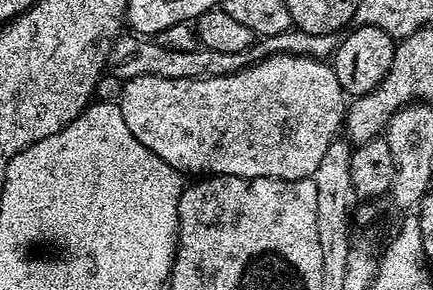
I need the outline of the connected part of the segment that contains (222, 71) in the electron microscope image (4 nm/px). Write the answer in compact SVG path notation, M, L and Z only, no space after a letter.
M291 29L284 33L259 38L251 43L248 49L244 49L240 53L216 53L216 49L208 49L201 45L194 51L180 53L177 49L164 49L164 45L160 45L153 38L139 37L133 33L122 33L109 44L104 55L104 63L109 74L118 81L125 81L141 75L155 75L169 79L211 79L243 71L246 67L251 67L252 64L265 59L271 59L274 55L307 55L309 59L326 61L333 56L339 42L337 34L313 35Z

